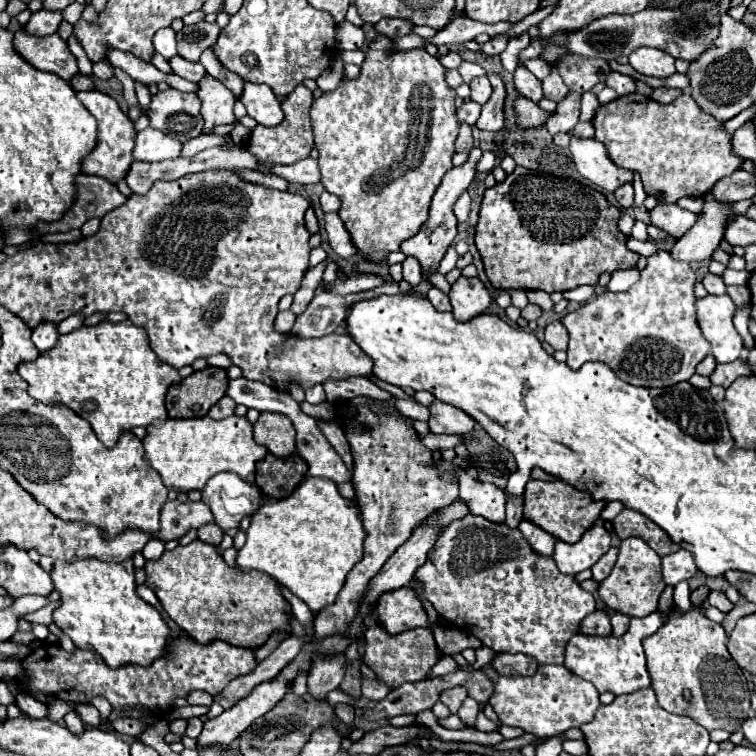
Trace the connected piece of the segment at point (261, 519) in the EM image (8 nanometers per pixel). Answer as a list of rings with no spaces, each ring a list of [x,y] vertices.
[[[308,477],[290,497],[268,499],[260,513],[252,515],[250,529],[246,531],[246,545],[238,551],[236,563],[244,571],[258,569],[262,573],[268,573],[270,577],[286,585],[296,597],[300,597],[314,613],[318,613],[320,609],[336,601],[336,595],[342,589],[348,571],[362,559],[362,543],[366,531],[358,515],[360,513],[356,503],[344,499],[332,479]]]

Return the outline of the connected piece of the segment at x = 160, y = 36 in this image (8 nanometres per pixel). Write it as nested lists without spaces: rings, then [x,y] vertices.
[[[164,27],[154,35],[154,49],[164,57],[170,59],[176,53],[176,31],[172,27]]]

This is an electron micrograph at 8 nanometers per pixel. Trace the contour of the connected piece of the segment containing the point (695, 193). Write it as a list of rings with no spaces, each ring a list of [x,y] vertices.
[[[632,93],[618,97],[596,109],[592,119],[596,139],[608,147],[608,155],[620,167],[640,173],[648,195],[662,193],[662,201],[676,203],[680,197],[702,197],[712,185],[730,175],[742,163],[730,149],[730,133],[724,133],[720,121],[700,111],[688,93],[662,105],[646,95]]]

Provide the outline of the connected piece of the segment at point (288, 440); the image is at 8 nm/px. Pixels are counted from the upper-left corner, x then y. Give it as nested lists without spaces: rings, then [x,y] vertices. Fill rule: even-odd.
[[[260,413],[254,423],[254,439],[280,457],[288,457],[296,451],[296,431],[292,421],[280,413]]]

